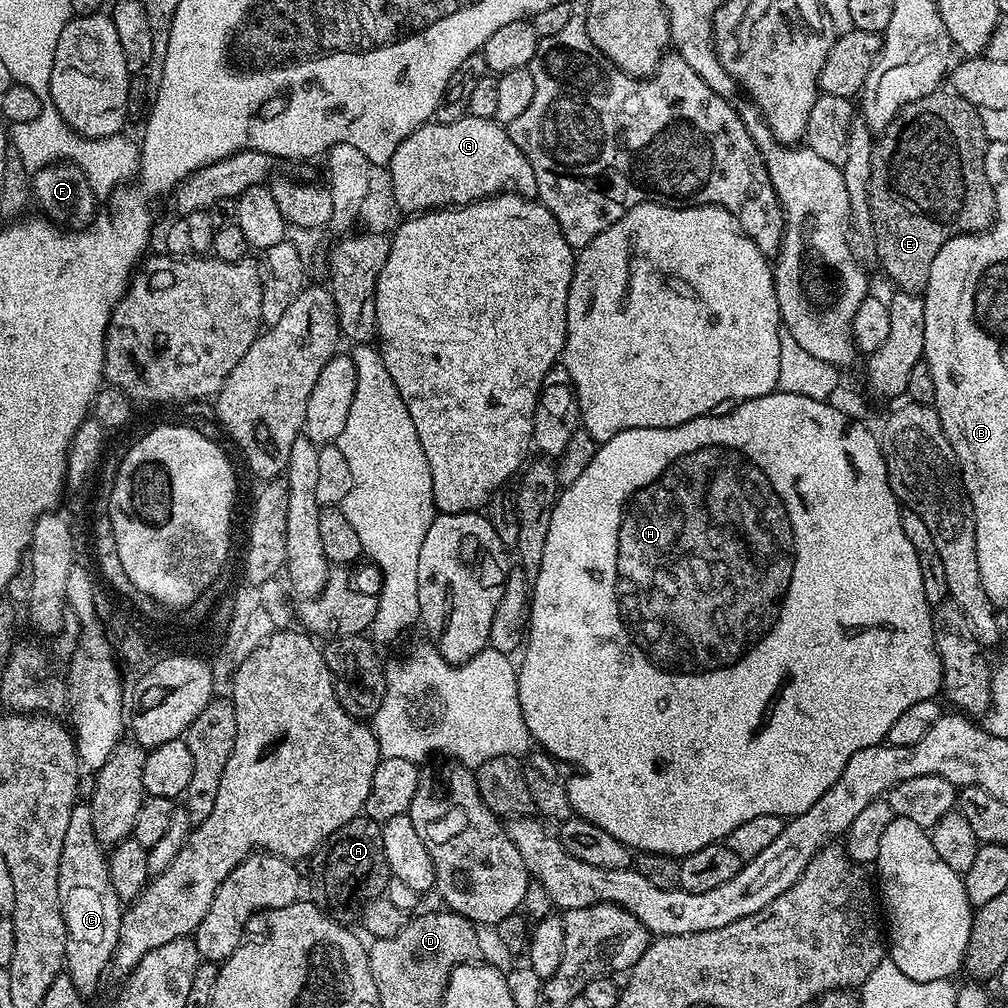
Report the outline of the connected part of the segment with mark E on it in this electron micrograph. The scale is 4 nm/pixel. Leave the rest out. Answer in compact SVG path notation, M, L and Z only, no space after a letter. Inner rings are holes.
M937 90L926 94L926 98L918 98L918 102L910 102L884 127L883 134L875 137L872 145L872 161L870 162L870 178L868 193L870 194L870 214L872 215L872 240L876 244L876 256L880 259L880 268L896 283L901 292L923 293L926 282L930 278L930 262L934 262L934 254L942 250L942 246L955 236L967 236L977 232L987 232L996 219L996 195L986 178L986 150L990 141L983 132L981 109L976 108L966 98L962 98L951 90Z

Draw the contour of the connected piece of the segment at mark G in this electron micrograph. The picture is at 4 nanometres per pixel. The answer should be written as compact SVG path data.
M466 115L458 118L458 122L422 124L418 130L405 135L402 146L394 150L394 158L386 167L393 180L394 199L404 214L472 204L475 200L497 196L500 192L516 192L531 200L538 197L538 182L534 179L530 158L526 158L526 154L514 146L514 138L510 138L507 127L497 124L495 119Z

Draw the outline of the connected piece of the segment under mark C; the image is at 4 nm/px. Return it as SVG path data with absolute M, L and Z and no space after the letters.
M84 802L72 808L66 826L58 866L58 898L67 932L65 971L80 994L88 998L116 954L124 906L110 883L107 855L94 834L90 808Z

